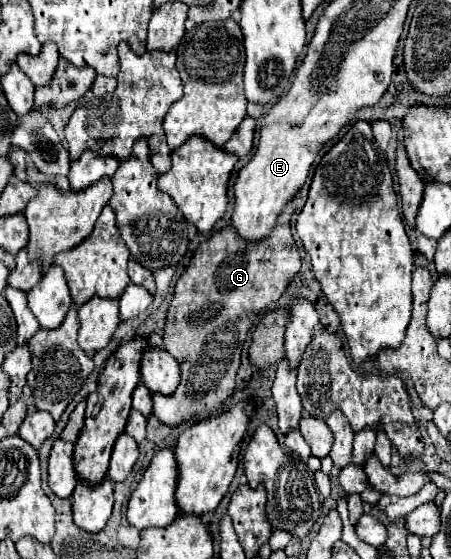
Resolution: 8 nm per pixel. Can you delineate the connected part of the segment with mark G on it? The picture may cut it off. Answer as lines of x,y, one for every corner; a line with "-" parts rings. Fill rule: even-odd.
291,200
285,206
283,214
279,216
277,228
269,234
269,238
261,242
241,240
241,236
235,234
233,226
229,224
223,230
215,232
209,240
201,242
195,254
191,256
191,264
187,266
187,270
175,284
173,302
171,302
167,322
165,322
163,346
181,366
181,384
171,396
153,394
153,414
163,424
179,426
181,422
189,422
189,420
197,422
223,410
225,402
229,400
235,388
235,374
239,370
241,350
247,340
247,332
251,330
259,312
281,298
281,294
287,290
289,282
295,278
295,274
301,268
301,258
299,258
295,240
291,236
293,212
295,212
295,202

